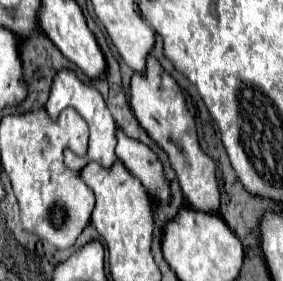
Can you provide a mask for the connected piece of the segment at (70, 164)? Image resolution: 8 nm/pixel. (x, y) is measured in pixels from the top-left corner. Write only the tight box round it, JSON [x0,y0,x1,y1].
[46,69,118,173]

